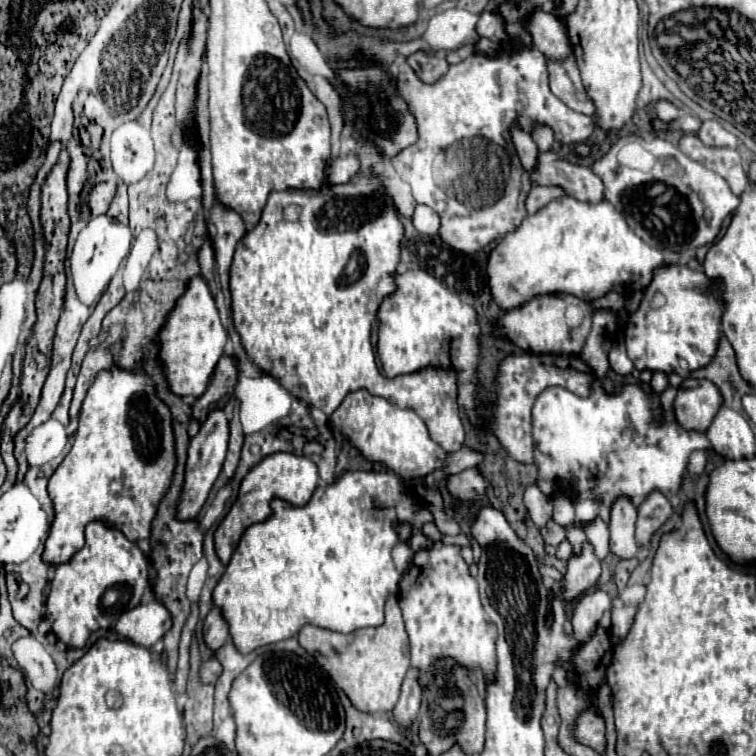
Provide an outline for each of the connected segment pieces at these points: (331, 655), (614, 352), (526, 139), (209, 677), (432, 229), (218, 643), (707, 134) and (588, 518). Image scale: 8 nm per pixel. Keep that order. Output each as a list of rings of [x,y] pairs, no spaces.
[[[390,594],[386,600],[386,620],[382,626],[360,628],[350,634],[330,632],[318,626],[304,626],[298,632],[298,642],[346,692],[356,710],[374,714],[390,712],[396,706],[402,680],[410,666],[408,634],[402,622],[402,612],[396,594]]]
[[[622,342],[616,344],[616,346],[610,350],[610,366],[612,366],[612,370],[618,372],[618,374],[630,374],[630,372],[632,372],[634,364],[632,364],[632,360],[626,356],[626,348],[624,348]]]
[[[512,124],[512,142],[514,142],[514,146],[516,146],[516,152],[518,152],[518,156],[520,156],[520,162],[522,162],[524,170],[534,172],[534,168],[536,168],[536,164],[538,164],[538,154],[540,154],[540,150],[538,150],[538,146],[534,144],[532,136],[530,136],[528,132],[516,128],[516,124]]]
[[[216,658],[206,660],[202,664],[202,668],[200,668],[200,680],[202,680],[202,684],[214,684],[220,674],[222,674],[222,666],[220,666],[220,662]]]
[[[418,204],[416,210],[414,210],[414,216],[412,216],[412,224],[414,224],[414,228],[418,232],[428,234],[428,236],[434,236],[434,234],[438,234],[440,218],[438,218],[438,214],[430,206]]]
[[[212,608],[210,610],[210,614],[206,616],[206,620],[204,620],[204,642],[206,642],[206,646],[210,648],[210,650],[218,650],[218,648],[222,648],[224,644],[226,644],[226,640],[230,638],[230,632],[228,632],[228,624],[226,624],[226,620],[222,618],[222,614],[220,614],[220,610],[218,608]]]
[[[704,120],[698,136],[702,138],[702,142],[706,142],[706,146],[734,146],[738,144],[738,138],[734,134],[730,134],[728,130],[724,130],[716,120]]]
[[[576,500],[574,508],[576,508],[574,526],[578,526],[578,528],[580,528],[580,524],[586,524],[586,522],[592,522],[594,518],[598,518],[598,506],[594,500]]]

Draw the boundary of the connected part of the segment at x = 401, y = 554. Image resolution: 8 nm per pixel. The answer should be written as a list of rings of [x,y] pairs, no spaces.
[[[396,544],[396,546],[392,548],[392,558],[394,558],[394,564],[396,564],[398,572],[408,570],[408,566],[410,566],[410,562],[412,562],[412,556],[414,556],[414,552],[410,550],[408,544]]]

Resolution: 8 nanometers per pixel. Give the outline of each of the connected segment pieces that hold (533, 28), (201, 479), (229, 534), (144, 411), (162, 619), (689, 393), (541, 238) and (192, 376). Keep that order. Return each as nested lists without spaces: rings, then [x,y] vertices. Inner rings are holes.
[[[536,10],[528,20],[528,30],[535,46],[547,59],[560,61],[572,52],[562,20],[554,18],[552,14]]]
[[[214,410],[208,414],[206,422],[200,426],[200,432],[190,440],[186,470],[184,470],[184,488],[182,488],[182,494],[178,498],[178,508],[176,508],[178,520],[182,520],[182,522],[192,520],[202,510],[202,506],[208,498],[208,492],[222,470],[222,462],[224,462],[226,450],[228,450],[228,432],[230,432],[230,426],[228,426],[224,412]]]
[[[276,452],[276,454],[268,454],[256,466],[252,466],[250,472],[240,482],[240,490],[238,490],[238,496],[236,496],[232,508],[228,510],[228,514],[224,516],[224,520],[216,528],[214,544],[216,544],[216,554],[218,554],[220,562],[224,566],[228,564],[228,560],[230,560],[242,532],[248,526],[252,526],[256,522],[264,522],[266,518],[270,518],[270,514],[272,514],[270,502],[274,498],[290,502],[292,506],[304,506],[310,500],[312,492],[316,490],[316,482],[318,482],[318,468],[306,456],[294,456],[294,454],[288,454],[288,452]]]
[[[104,370],[90,386],[72,450],[48,480],[54,520],[44,544],[42,560],[58,566],[84,546],[86,524],[100,520],[120,530],[130,542],[150,536],[154,510],[174,474],[174,432],[170,410],[154,394],[144,370]]]
[[[152,600],[150,604],[136,606],[134,610],[122,614],[122,618],[116,622],[116,632],[134,644],[148,648],[156,644],[170,626],[172,618],[168,610],[160,602]]]
[[[686,378],[674,402],[676,418],[686,430],[706,432],[722,406],[722,394],[710,380]]]
[[[562,196],[544,208],[540,208],[536,214],[526,216],[522,224],[506,234],[496,248],[488,256],[488,284],[490,284],[490,294],[492,300],[502,308],[502,310],[512,310],[520,308],[522,304],[530,302],[536,296],[542,294],[572,294],[580,296],[584,302],[594,302],[608,292],[618,292],[618,294],[632,294],[636,290],[642,290],[650,282],[652,270],[662,264],[664,260],[678,260],[676,252],[670,250],[658,250],[642,242],[626,224],[622,214],[610,206],[610,202],[602,200],[598,204],[588,204],[588,202],[578,202],[572,196]]]
[[[202,276],[190,278],[184,294],[176,300],[174,308],[168,312],[156,342],[160,344],[158,362],[162,364],[164,376],[168,380],[170,392],[182,398],[198,398],[206,390],[206,382],[224,352],[226,332],[218,318],[216,302],[208,290],[208,284]]]

